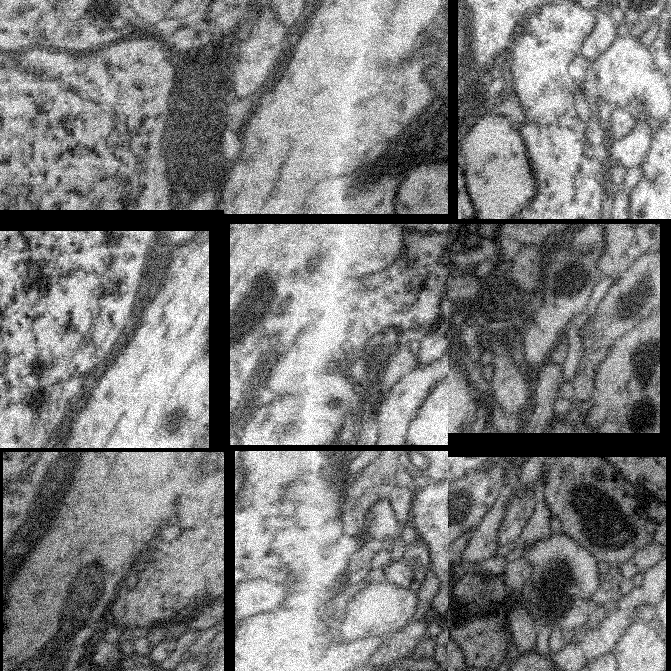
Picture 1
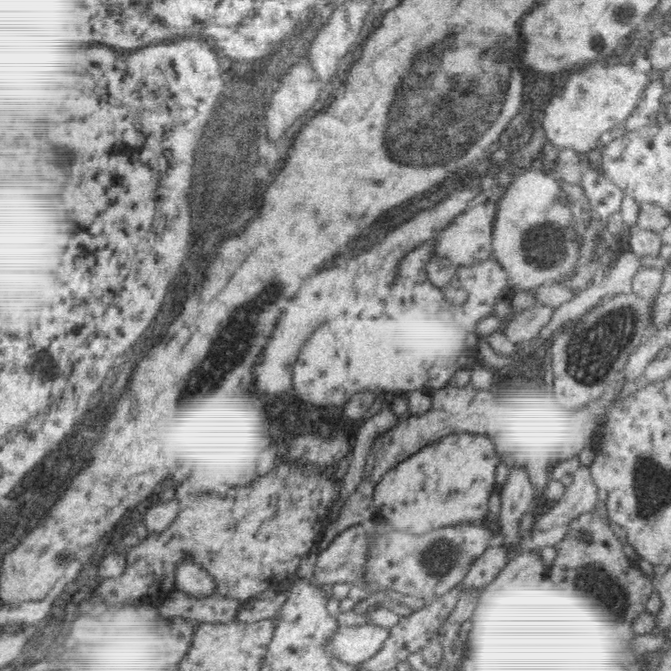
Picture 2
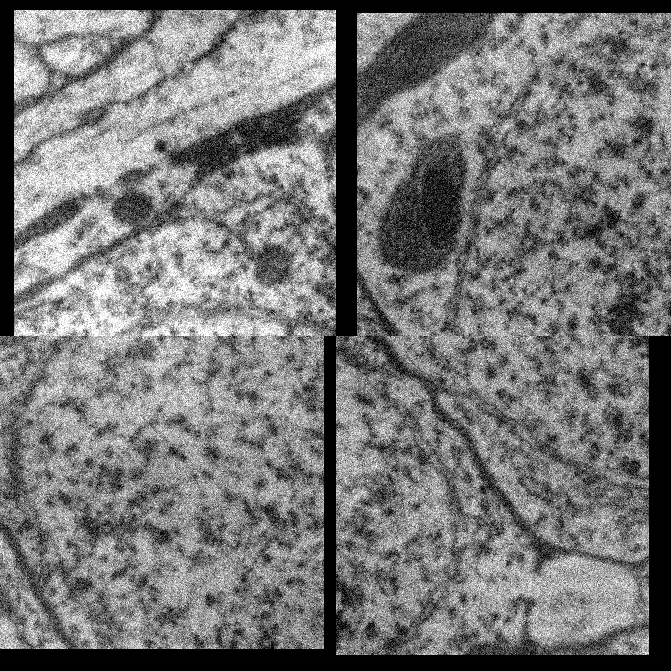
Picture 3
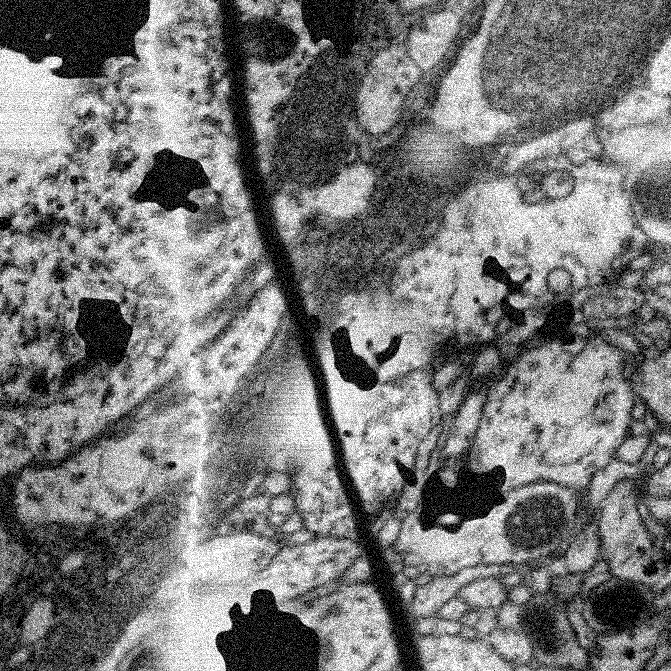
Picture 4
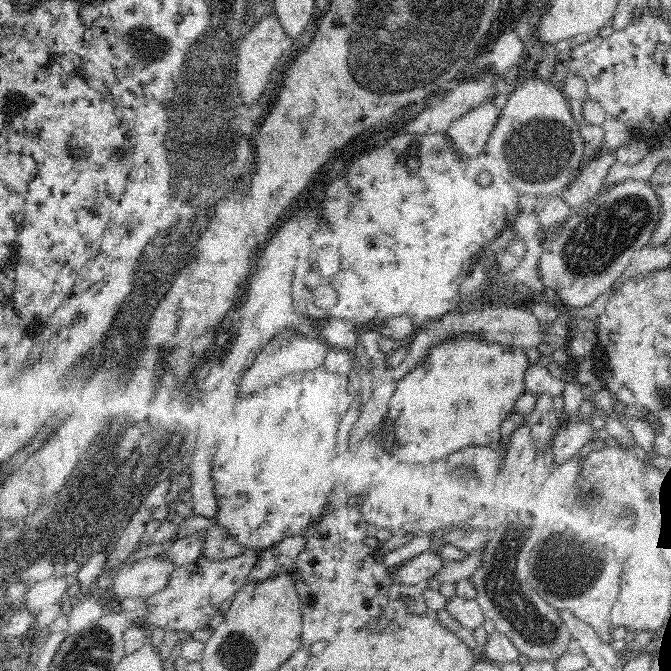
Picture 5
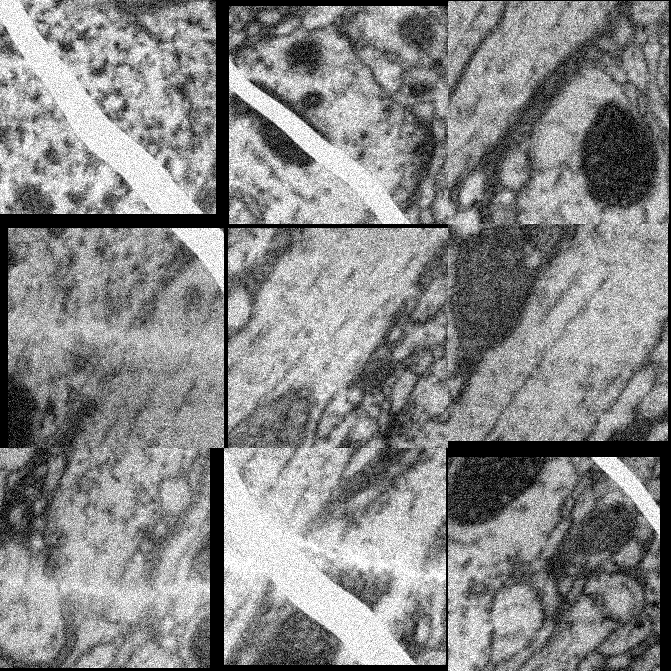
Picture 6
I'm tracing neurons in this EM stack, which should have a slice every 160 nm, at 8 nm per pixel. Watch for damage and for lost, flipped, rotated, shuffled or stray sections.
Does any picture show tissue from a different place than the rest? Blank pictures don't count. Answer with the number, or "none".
3

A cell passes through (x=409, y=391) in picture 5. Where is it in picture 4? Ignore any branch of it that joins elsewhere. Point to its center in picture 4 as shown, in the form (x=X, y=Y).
(x=555, y=415)

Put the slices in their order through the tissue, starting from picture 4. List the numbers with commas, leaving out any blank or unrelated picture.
4, 5, 2, 1, 6

